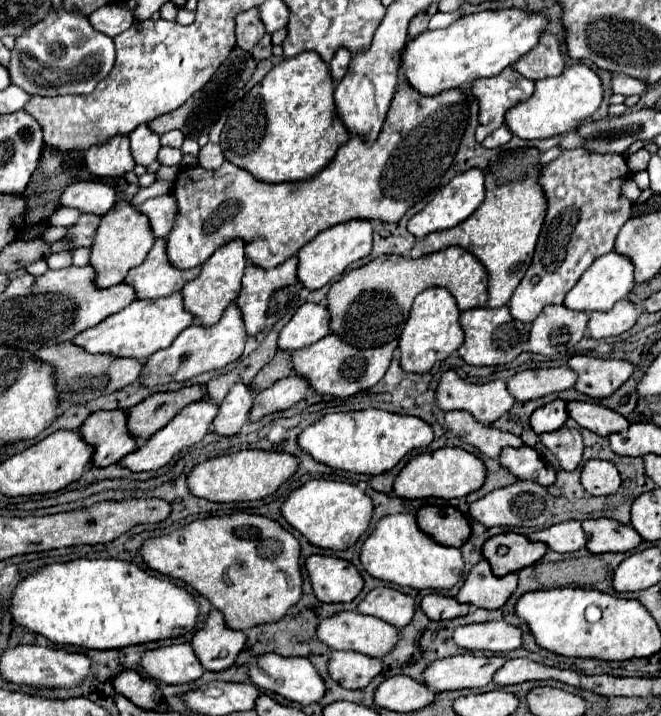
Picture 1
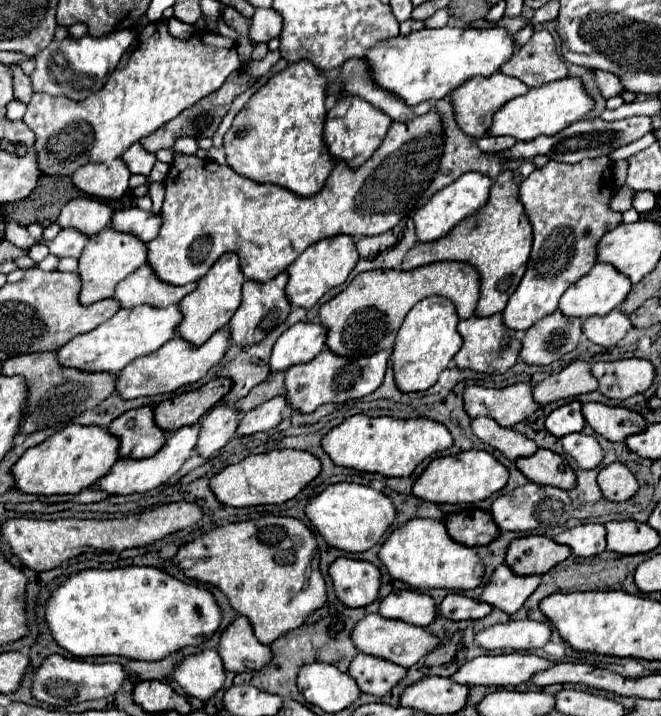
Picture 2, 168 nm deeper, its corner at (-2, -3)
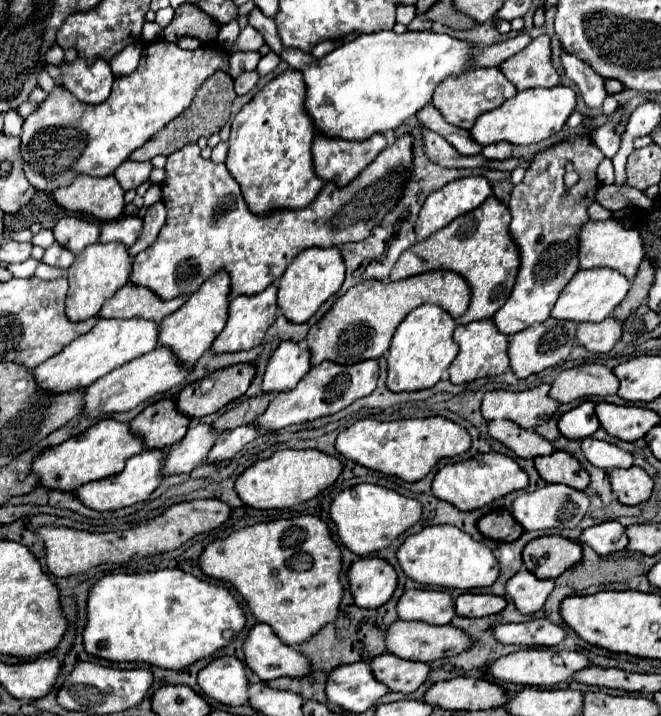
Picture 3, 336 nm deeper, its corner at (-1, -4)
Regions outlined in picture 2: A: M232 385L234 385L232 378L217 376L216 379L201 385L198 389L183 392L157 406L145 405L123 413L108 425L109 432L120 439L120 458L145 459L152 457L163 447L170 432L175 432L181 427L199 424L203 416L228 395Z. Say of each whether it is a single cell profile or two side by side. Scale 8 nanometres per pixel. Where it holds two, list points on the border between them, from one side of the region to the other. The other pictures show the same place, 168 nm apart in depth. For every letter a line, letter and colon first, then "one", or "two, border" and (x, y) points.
A: two, border (154, 406), (154, 422), (168, 433)

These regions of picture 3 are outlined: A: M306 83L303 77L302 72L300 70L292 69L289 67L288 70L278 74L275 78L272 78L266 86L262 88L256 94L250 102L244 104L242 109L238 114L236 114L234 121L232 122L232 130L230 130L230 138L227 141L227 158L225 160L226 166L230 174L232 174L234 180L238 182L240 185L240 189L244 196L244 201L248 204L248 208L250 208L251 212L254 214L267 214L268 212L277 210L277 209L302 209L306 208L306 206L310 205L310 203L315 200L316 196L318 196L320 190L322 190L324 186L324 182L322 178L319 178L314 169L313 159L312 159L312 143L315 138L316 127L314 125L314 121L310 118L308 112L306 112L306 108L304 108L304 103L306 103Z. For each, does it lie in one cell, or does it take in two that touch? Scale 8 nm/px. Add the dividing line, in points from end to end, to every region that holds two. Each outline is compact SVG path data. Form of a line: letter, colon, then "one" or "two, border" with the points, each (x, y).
A: one

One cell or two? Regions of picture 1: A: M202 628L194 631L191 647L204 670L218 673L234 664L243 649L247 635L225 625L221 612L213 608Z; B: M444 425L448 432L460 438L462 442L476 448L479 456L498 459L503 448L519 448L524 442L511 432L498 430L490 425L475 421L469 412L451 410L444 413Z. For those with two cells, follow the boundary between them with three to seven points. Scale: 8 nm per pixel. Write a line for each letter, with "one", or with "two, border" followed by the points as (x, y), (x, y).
A: one
B: one

